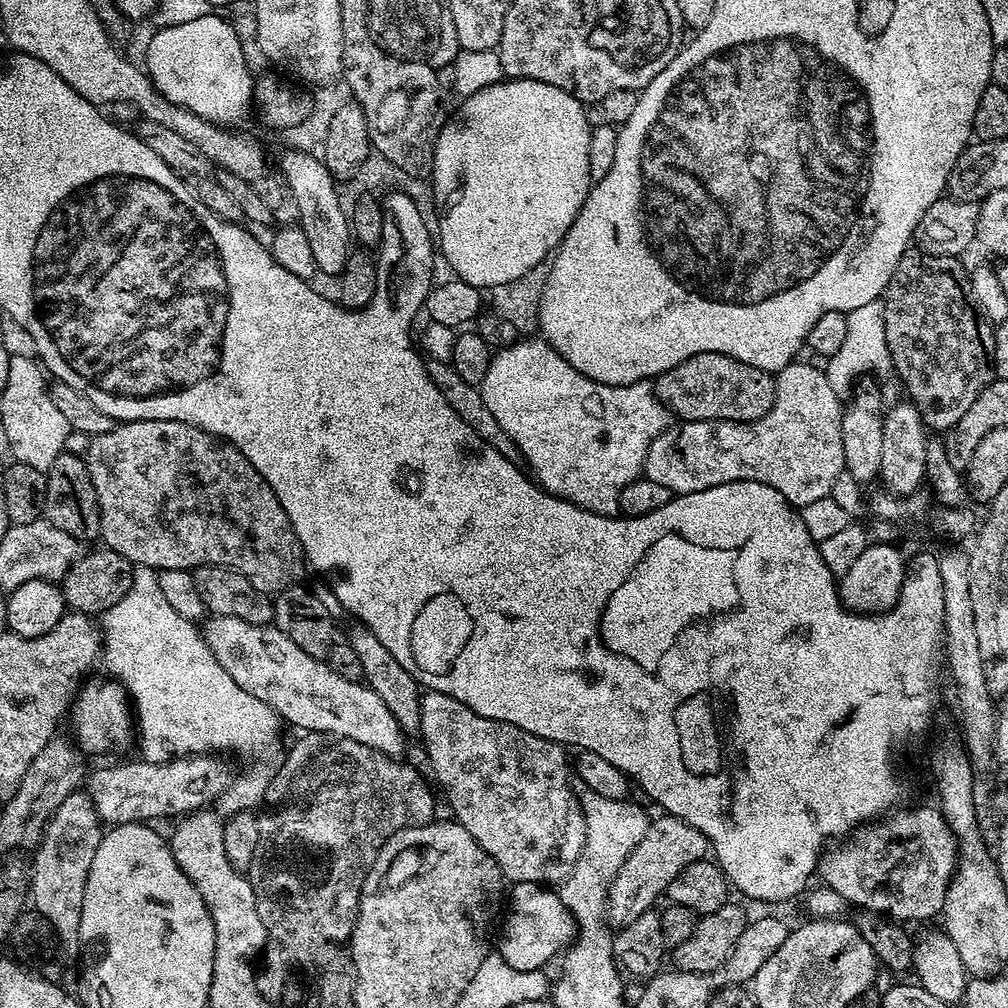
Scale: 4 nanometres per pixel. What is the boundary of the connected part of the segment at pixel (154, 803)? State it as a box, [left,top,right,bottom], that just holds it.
[86,754,234,825]

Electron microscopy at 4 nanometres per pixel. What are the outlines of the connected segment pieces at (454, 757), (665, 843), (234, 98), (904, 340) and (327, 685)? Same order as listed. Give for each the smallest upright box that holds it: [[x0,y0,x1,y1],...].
[[418,690,586,886],[607,814,710,925],[146,14,254,126],[882,251,992,434],[202,615,406,757]]

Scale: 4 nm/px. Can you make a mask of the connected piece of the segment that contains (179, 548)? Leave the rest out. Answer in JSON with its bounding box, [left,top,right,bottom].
[87,420,305,594]

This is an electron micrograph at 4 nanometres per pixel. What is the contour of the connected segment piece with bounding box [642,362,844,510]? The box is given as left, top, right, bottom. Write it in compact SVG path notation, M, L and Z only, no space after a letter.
M800 363L787 364L782 371L775 373L776 397L774 398L774 406L770 410L770 414L766 414L762 418L747 422L743 420L690 420L668 427L662 435L654 438L654 442L646 454L646 462L642 473L643 479L650 482L659 482L659 484L666 486L674 494L681 496L697 492L698 490L710 490L710 486L722 486L726 482L742 482L743 480L746 482L762 482L766 486L774 486L774 490L778 490L778 494L782 494L782 498L786 498L800 510L806 507L808 503L831 496L834 478L838 478L838 474L844 472L844 455L842 454L842 414L844 410L842 400L830 386L828 373L823 367L815 368L812 364Z

